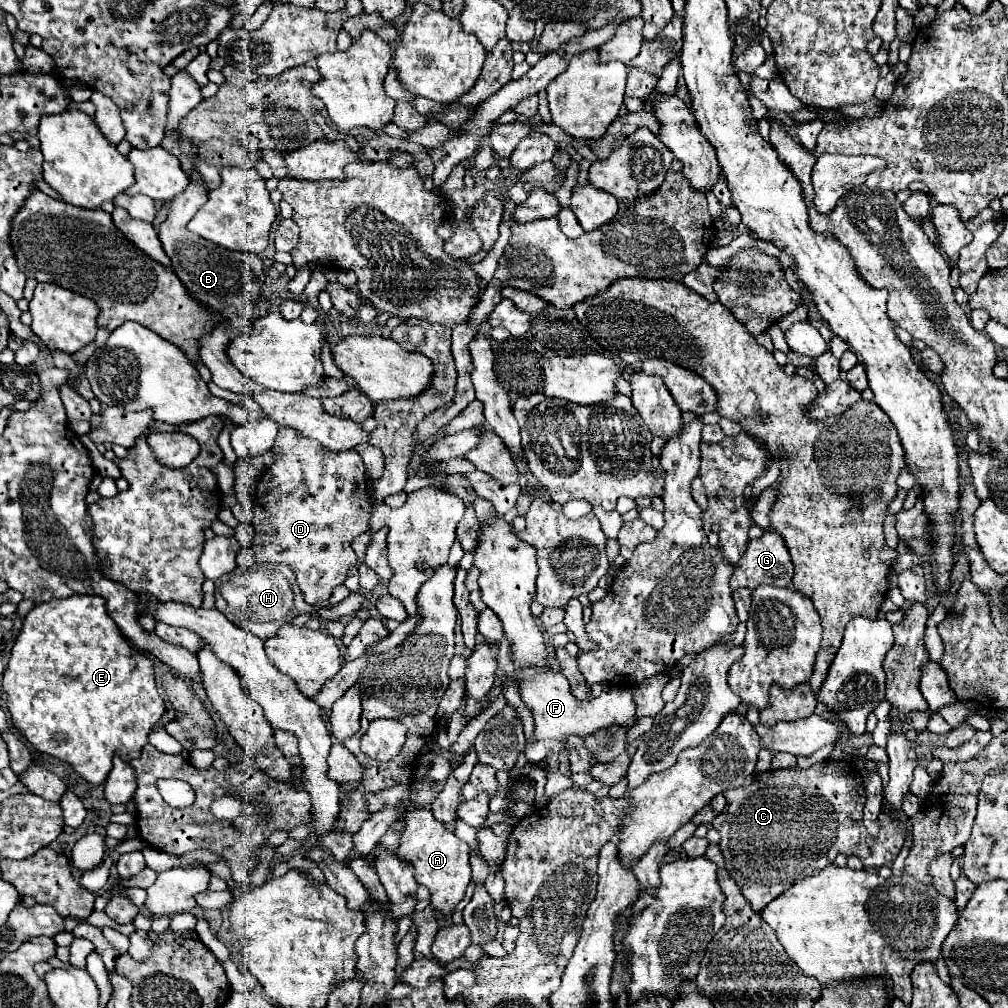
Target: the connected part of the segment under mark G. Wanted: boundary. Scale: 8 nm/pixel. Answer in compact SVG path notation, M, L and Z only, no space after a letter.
M762 533L758 539L750 539L740 565L736 565L730 587L750 587L756 589L758 585L774 585L786 587L792 581L794 565L790 561L790 553L784 545L784 539L774 533Z

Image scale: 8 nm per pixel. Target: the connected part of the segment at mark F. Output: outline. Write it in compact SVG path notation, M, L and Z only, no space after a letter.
M516 669L516 683L522 695L522 701L534 715L534 739L566 739L570 735L588 737L596 731L608 729L612 725L618 727L634 727L636 719L636 705L630 689L614 687L604 691L600 697L578 701L568 687L568 679L556 671L540 671L540 669Z

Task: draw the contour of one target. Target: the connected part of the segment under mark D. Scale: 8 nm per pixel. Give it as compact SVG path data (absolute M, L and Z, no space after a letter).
M278 429L276 443L272 447L274 463L256 483L258 503L264 509L264 515L254 515L254 557L258 563L278 561L288 565L294 575L296 583L304 595L304 601L316 607L328 607L328 599L336 585L342 585L350 565L356 563L356 553L350 549L350 541L368 531L368 519L373 509L366 493L366 468L360 455L354 450L330 452L324 449L318 441L300 435L296 429Z

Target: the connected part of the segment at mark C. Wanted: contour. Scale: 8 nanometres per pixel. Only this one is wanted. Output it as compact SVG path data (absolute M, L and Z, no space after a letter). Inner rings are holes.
M826 759L810 769L790 767L766 775L756 773L752 775L752 793L726 793L726 797L730 795L732 805L712 821L712 827L722 837L720 849L726 871L756 913L796 881L832 865L840 853L856 855L864 867L876 869L892 865L904 845L900 829L884 812L877 838L864 829L864 781L852 761Z

